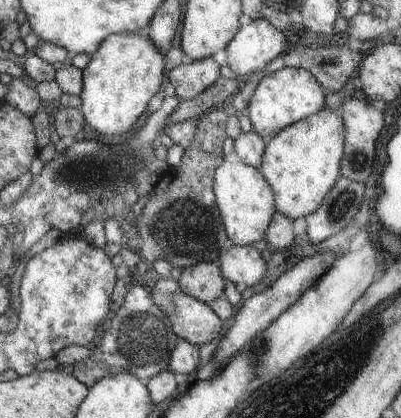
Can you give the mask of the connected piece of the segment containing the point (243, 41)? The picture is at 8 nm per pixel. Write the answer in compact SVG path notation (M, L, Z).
M257 18L237 30L225 48L226 64L243 81L283 55L285 50L287 40L283 31L271 26L267 20Z

